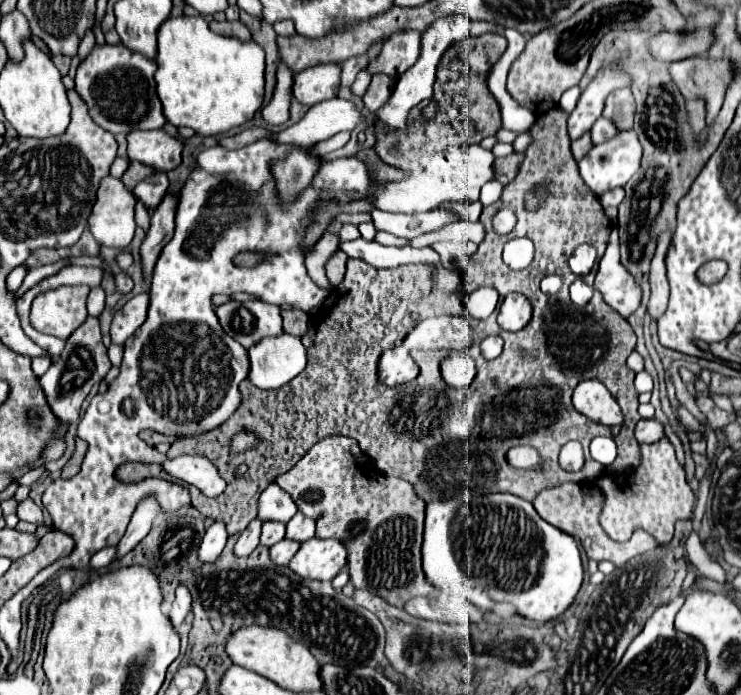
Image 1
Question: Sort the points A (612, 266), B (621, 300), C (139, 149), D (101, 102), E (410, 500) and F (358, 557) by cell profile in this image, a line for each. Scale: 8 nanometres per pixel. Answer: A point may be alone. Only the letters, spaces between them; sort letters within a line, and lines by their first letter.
A B
C
D
E F

